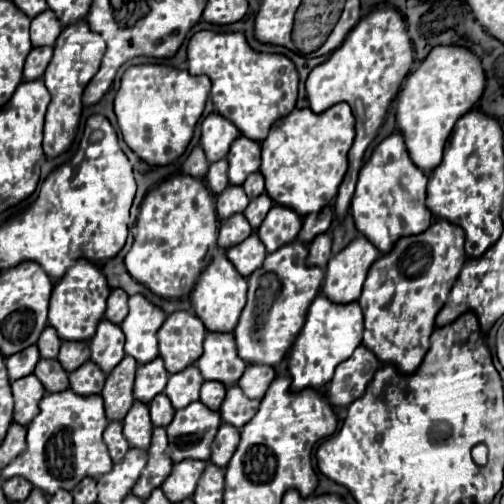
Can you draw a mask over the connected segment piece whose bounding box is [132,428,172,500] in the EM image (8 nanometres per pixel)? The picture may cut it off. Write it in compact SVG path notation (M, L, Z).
M154 428L152 444L150 444L150 450L148 450L148 464L146 464L142 476L138 478L136 486L132 488L134 496L146 500L150 496L150 492L154 488L158 488L166 480L166 476L170 474L172 460L166 454L166 446L168 446L166 430L164 428Z

